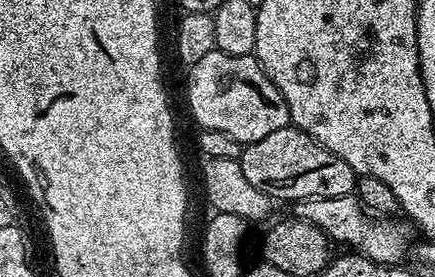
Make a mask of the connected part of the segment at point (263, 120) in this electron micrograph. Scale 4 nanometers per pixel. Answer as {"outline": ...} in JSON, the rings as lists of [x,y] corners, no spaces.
{"outline":[[[217,51],[204,55],[200,63],[189,66],[190,78],[186,81],[186,101],[190,104],[190,113],[194,121],[202,129],[224,131],[232,139],[250,145],[256,139],[264,139],[264,135],[272,135],[272,131],[280,131],[280,127],[291,124],[288,103],[284,103],[284,95],[268,79],[257,57],[251,55],[228,55]]]}

